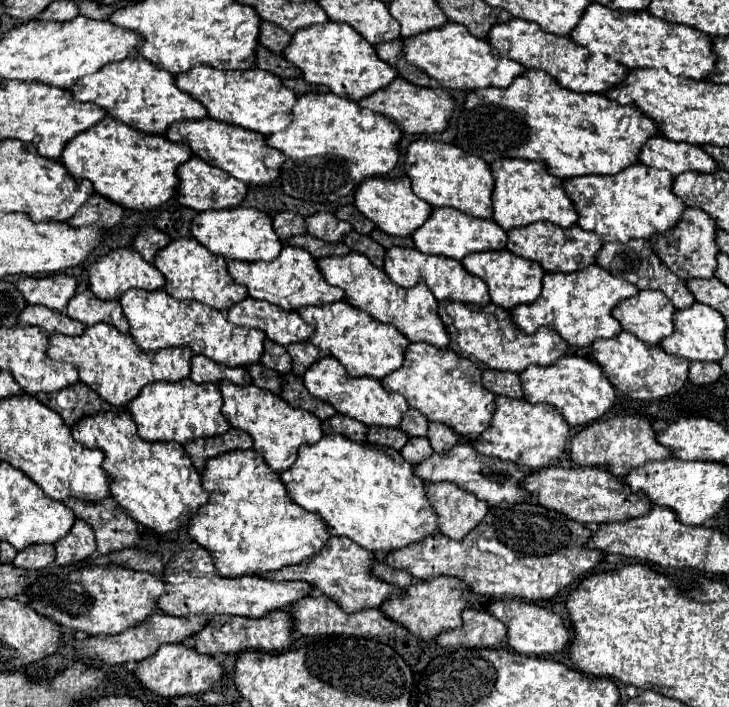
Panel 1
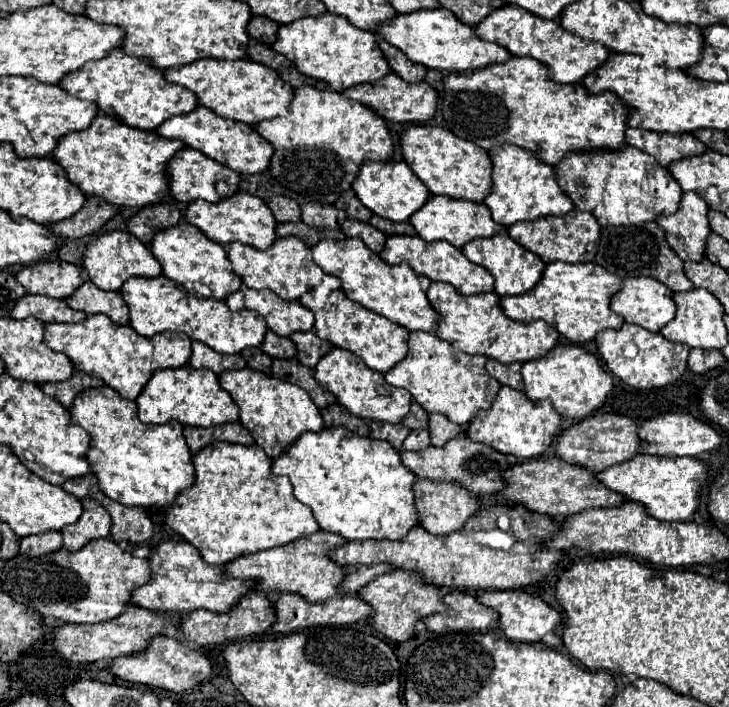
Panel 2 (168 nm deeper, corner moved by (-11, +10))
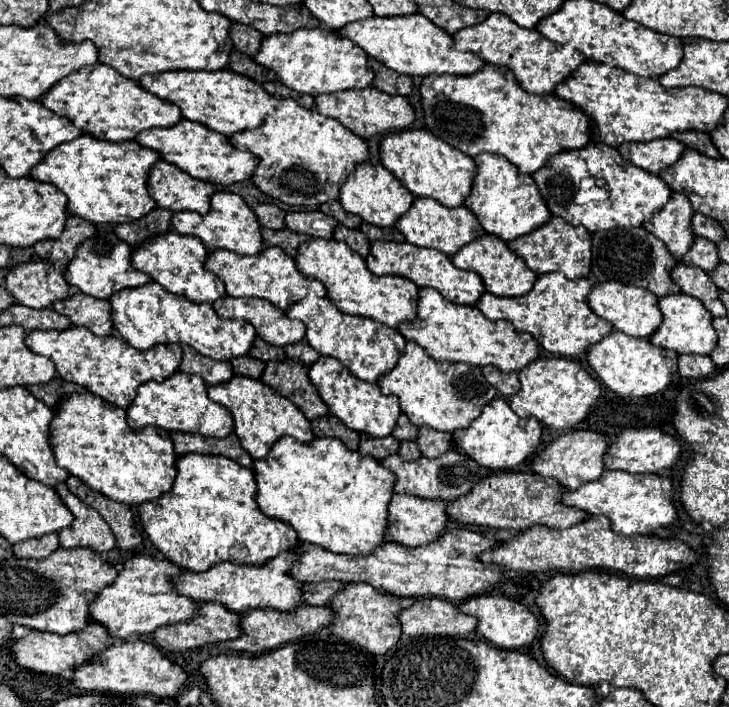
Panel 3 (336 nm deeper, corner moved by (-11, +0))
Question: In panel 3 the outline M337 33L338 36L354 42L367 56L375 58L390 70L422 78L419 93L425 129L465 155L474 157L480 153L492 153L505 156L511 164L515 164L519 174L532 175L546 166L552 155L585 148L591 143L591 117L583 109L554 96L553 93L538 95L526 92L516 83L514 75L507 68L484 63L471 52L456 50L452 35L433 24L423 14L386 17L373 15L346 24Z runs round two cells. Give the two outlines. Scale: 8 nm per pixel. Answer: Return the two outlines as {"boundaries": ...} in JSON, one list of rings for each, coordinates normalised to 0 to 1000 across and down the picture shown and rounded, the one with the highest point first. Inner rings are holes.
{"boundaries":[[[[580,20],[550,23],[508,23],[466,40],[464,51],[486,59],[502,78],[519,85],[535,99],[558,107],[593,105],[634,107],[647,105],[664,93],[664,88],[646,74],[632,74],[621,65],[620,50],[587,28]]],[[[665,89],[658,99],[642,106],[583,107],[575,129],[586,185],[646,222],[658,216],[693,221],[701,232],[706,232],[712,246],[730,248],[749,235],[757,219],[802,209],[811,202],[811,165],[800,154],[760,136],[759,132],[738,134],[722,130],[708,117],[700,99],[678,91]]]]}

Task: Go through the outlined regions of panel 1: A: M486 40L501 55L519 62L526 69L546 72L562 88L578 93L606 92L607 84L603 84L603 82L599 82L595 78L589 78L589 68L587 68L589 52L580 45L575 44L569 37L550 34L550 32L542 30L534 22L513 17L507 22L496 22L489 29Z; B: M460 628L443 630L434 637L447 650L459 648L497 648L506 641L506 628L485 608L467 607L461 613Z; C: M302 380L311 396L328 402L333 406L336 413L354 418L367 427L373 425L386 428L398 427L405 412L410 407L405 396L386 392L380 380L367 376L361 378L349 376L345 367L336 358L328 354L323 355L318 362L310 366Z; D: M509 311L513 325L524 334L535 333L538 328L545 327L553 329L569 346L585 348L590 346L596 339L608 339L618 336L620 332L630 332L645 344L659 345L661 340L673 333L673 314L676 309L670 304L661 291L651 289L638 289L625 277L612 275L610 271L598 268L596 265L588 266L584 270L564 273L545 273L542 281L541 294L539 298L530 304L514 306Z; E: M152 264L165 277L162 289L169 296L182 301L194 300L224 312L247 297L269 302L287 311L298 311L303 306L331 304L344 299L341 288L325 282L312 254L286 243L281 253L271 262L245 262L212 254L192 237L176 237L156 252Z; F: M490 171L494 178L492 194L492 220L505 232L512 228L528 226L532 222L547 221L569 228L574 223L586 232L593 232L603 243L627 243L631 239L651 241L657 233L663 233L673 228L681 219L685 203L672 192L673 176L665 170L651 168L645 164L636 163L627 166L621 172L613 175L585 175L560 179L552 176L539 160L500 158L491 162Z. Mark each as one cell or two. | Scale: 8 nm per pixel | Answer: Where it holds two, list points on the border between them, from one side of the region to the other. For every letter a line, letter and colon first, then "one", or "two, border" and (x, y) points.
A: one
B: one
C: one
D: two, border (638, 289), (633, 295), (623, 299), (610, 312), (622, 330)
E: two, border (226, 259), (225, 263), (228, 274), (234, 281), (244, 287), (248, 296)
F: two, border (562, 179), (561, 187), (577, 214), (576, 223)

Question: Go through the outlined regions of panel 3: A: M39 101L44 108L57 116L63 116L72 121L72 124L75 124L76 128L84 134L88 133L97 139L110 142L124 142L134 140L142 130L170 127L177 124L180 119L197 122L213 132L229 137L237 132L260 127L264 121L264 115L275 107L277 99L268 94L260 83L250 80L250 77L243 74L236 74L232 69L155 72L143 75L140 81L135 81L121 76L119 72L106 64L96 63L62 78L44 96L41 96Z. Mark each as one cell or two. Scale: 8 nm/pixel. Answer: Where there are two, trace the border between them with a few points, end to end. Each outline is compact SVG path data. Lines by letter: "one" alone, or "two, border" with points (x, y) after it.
A: two, border (139, 81), (151, 93), (170, 101), (179, 110), (182, 118)

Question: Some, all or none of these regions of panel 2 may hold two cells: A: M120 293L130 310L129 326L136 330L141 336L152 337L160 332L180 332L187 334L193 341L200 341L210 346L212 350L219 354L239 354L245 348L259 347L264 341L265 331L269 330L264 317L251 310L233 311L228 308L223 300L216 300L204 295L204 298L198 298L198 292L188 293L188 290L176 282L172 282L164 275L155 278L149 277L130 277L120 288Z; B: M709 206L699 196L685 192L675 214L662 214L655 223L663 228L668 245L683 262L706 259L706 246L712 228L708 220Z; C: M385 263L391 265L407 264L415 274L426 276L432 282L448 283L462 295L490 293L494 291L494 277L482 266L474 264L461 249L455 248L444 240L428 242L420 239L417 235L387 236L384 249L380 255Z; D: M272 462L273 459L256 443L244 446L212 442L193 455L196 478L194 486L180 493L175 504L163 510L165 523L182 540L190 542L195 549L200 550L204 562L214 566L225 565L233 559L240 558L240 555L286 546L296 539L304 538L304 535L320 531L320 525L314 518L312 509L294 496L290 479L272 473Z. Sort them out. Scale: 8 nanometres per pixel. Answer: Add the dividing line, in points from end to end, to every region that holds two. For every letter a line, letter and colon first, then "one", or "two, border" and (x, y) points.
A: one
B: one
C: one
D: one

